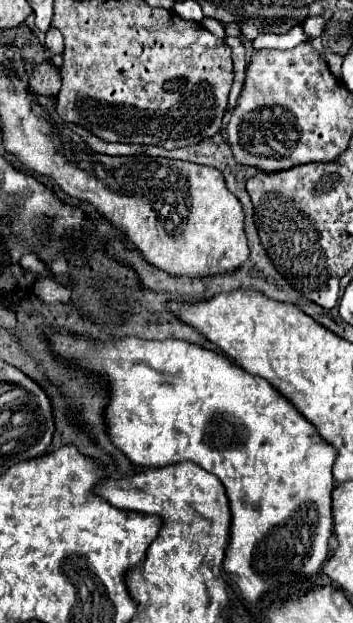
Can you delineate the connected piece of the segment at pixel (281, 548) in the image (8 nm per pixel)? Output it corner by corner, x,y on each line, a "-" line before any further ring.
51,331
49,341
61,357
93,369
109,381
111,401
105,409
109,435
133,463
159,469
193,461
221,479
231,507
231,539
223,569
241,589
245,601
257,605
275,589
299,589
319,575
333,535
331,493
335,487
333,463
337,451
317,435
315,427
271,383
247,373
215,351
179,339
145,341
125,337
97,343

